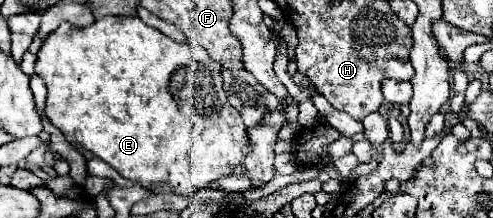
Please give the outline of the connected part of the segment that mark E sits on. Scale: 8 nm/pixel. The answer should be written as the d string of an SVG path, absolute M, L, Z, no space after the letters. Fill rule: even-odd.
M105 16L101 20L95 20L89 28L73 28L71 24L61 24L57 30L49 34L49 38L43 42L39 54L37 54L37 64L35 64L35 74L45 82L47 86L47 102L45 102L45 114L49 122L59 128L65 136L65 140L71 146L81 146L95 154L97 158L105 160L109 166L113 166L123 178L137 182L141 188L149 192L161 192L161 186L167 184L171 186L173 194L187 196L191 198L199 190L209 190L213 184L219 180L227 178L233 174L233 168L243 162L245 154L243 148L247 146L247 128L243 124L241 114L237 108L233 108L227 100L227 94L223 90L223 76L221 76L221 66L209 58L209 54L197 46L197 44L187 44L181 46L161 34L157 28L147 26L141 18L131 16L131 18L119 18L119 16Z

